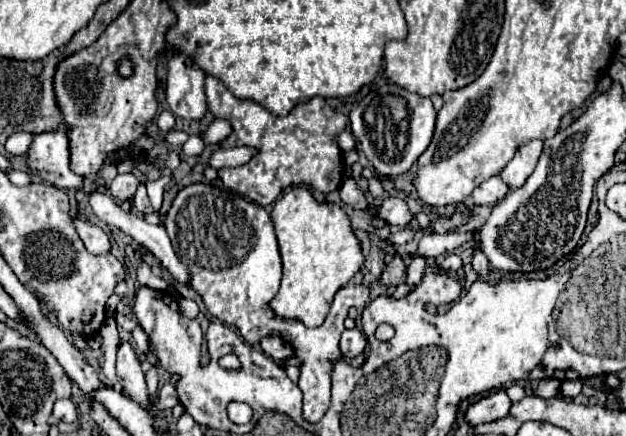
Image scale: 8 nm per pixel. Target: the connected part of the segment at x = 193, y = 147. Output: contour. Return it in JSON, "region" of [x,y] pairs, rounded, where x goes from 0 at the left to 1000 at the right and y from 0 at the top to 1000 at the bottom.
{"region":[[[302,312],[302,321],[289,335],[289,344],[299,353],[299,358],[318,358],[324,349],[327,330],[321,321],[321,312]]]}

